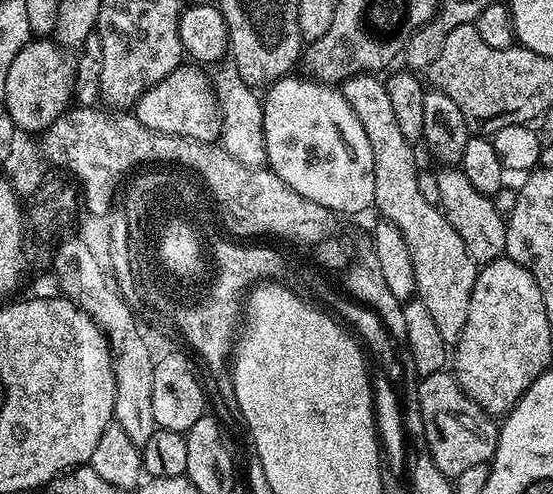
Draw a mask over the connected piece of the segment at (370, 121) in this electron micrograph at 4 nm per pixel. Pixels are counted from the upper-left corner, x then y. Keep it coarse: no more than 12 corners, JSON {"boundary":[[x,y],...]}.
{"boundary":[[341,85],[373,150],[374,207],[409,245],[417,298],[451,346],[477,261],[417,187],[389,90]]}

